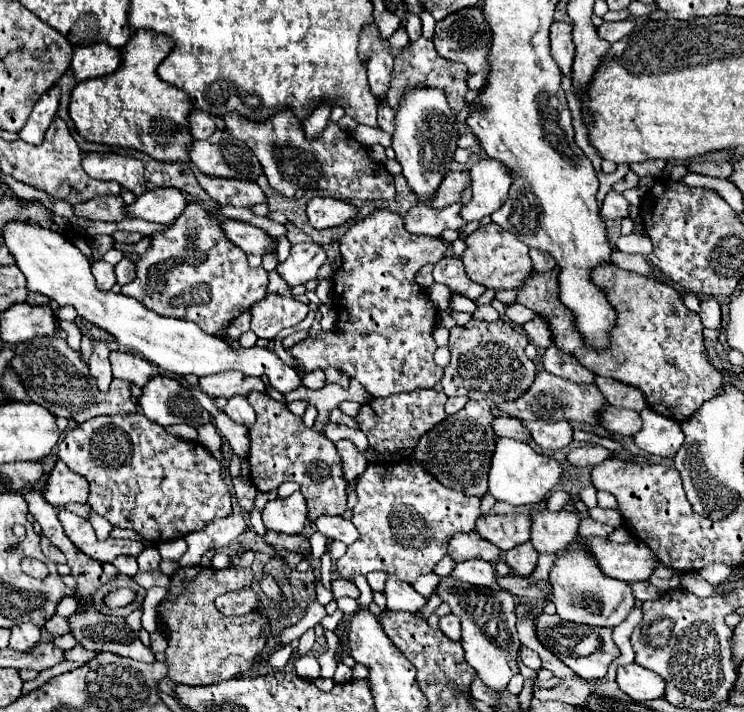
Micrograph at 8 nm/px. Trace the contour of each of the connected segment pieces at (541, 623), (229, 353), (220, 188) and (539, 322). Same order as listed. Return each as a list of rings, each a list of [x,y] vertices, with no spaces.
[[[544,611],[536,615],[534,625],[542,645],[546,645],[546,649],[550,649],[558,659],[562,659],[574,673],[578,673],[584,679],[604,677],[608,671],[608,665],[620,655],[616,643],[612,641],[612,629],[562,621],[558,615],[548,615]]]
[[[16,221],[4,225],[2,233],[10,253],[16,259],[16,265],[26,275],[28,289],[44,293],[60,305],[72,305],[82,319],[110,333],[116,339],[120,351],[136,351],[146,361],[154,363],[160,371],[172,375],[194,373],[198,377],[204,377],[222,371],[242,371],[246,375],[256,377],[266,375],[268,383],[280,393],[290,393],[301,385],[298,373],[294,369],[288,369],[288,365],[282,365],[282,359],[272,349],[232,349],[222,337],[212,337],[204,333],[192,321],[162,317],[154,311],[148,311],[134,297],[126,297],[122,293],[116,295],[112,291],[100,291],[96,287],[86,255],[64,235]]]
[[[196,173],[198,183],[204,191],[218,201],[218,205],[236,205],[236,207],[252,207],[256,203],[264,203],[266,197],[258,183],[238,181],[238,179],[220,179],[220,177],[204,177]]]
[[[536,317],[534,321],[526,323],[522,329],[526,331],[528,339],[540,349],[546,349],[552,343],[552,331],[550,331],[548,321],[544,317]]]

